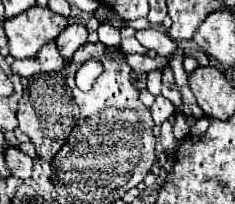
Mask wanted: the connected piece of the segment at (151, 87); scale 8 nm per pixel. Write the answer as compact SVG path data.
M156 69L152 73L148 73L148 91L158 97L160 95L160 87L162 87L162 73Z

